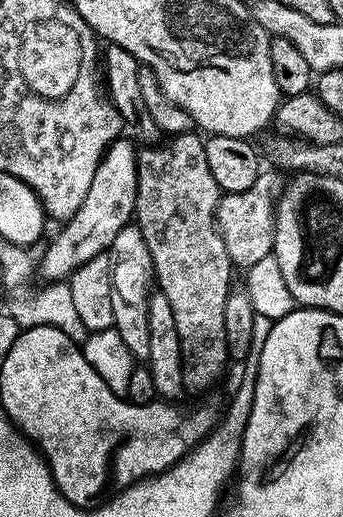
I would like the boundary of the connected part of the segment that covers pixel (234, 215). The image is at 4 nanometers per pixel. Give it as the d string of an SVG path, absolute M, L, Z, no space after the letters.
M260 171L257 182L253 182L249 190L220 195L215 211L215 223L219 225L232 265L239 267L240 264L243 270L251 268L253 262L261 262L261 258L272 255L275 247L275 202L285 187L285 180L278 171L270 171Z

